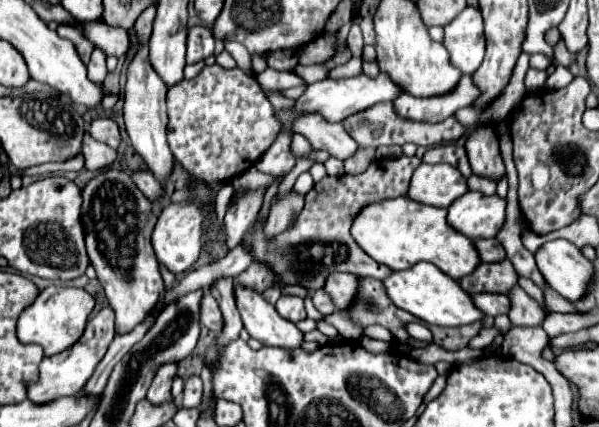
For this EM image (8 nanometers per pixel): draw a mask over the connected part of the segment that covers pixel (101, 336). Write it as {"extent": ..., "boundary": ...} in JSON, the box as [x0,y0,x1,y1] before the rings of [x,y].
{"extent":[29,307,115,403],"boundary":[[[103,307],[93,319],[89,319],[85,333],[81,335],[77,345],[61,351],[59,355],[45,357],[41,361],[41,365],[39,365],[41,377],[37,383],[29,385],[29,399],[35,403],[47,403],[47,401],[53,401],[63,395],[79,393],[85,387],[85,383],[89,381],[89,377],[93,375],[93,369],[97,367],[101,357],[107,353],[107,347],[113,341],[113,337],[115,337],[115,313],[111,307]]]}

